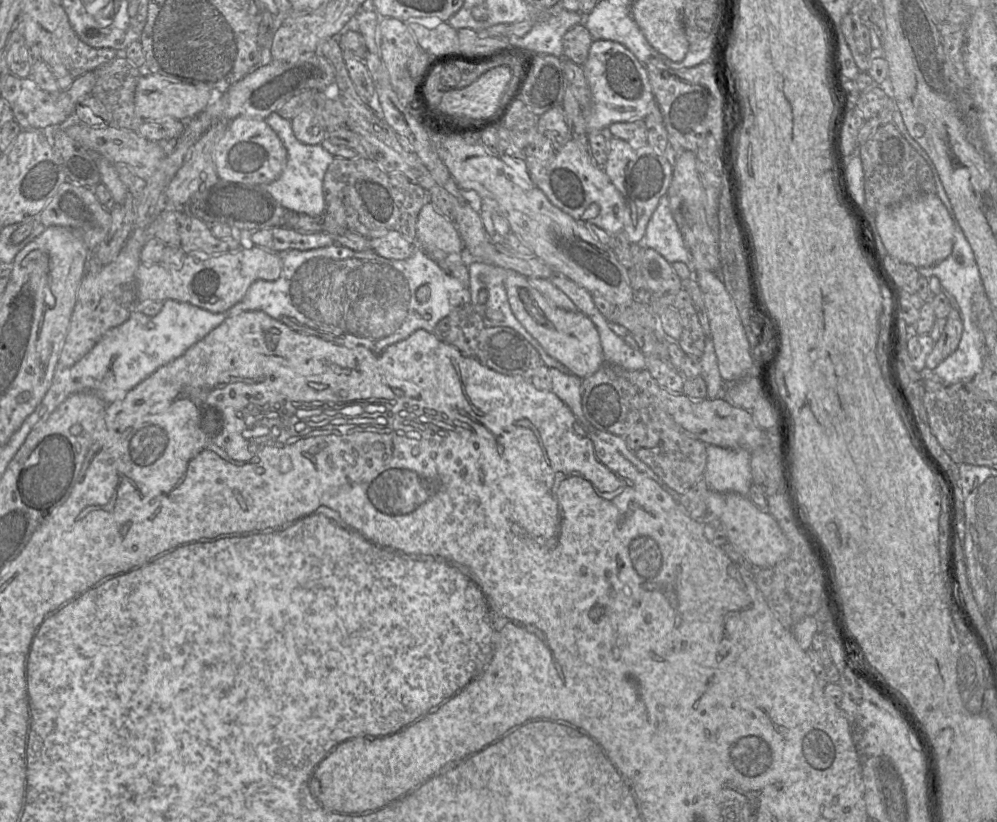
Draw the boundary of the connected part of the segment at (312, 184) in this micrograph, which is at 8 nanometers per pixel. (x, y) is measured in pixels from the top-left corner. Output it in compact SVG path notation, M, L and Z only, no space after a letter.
M277 112L270 114L265 121L285 146L287 163L282 174L275 181L264 185L264 189L286 209L311 217L322 216L326 208L323 180L335 157L321 144L307 145L299 142L293 133L291 120L282 118Z

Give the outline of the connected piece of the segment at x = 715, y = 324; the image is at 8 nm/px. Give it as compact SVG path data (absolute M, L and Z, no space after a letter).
M694 271L704 298L710 326L710 339L713 342L717 357L719 373L724 382L734 382L746 376L754 375L755 363L750 355L750 346L741 322L737 307L727 292L717 272Z

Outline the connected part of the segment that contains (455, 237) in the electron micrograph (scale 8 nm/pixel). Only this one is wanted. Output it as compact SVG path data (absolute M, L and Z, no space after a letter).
M431 202L425 204L418 214L416 235L418 246L436 263L448 255L460 255L464 248L455 223L443 216Z

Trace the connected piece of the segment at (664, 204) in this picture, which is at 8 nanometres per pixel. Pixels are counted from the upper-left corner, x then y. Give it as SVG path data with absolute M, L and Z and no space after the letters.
M667 194L660 198L658 206L647 224L642 243L645 247L657 251L671 264L674 262L682 262L686 265L691 265L691 254L688 251L680 230L673 218Z

